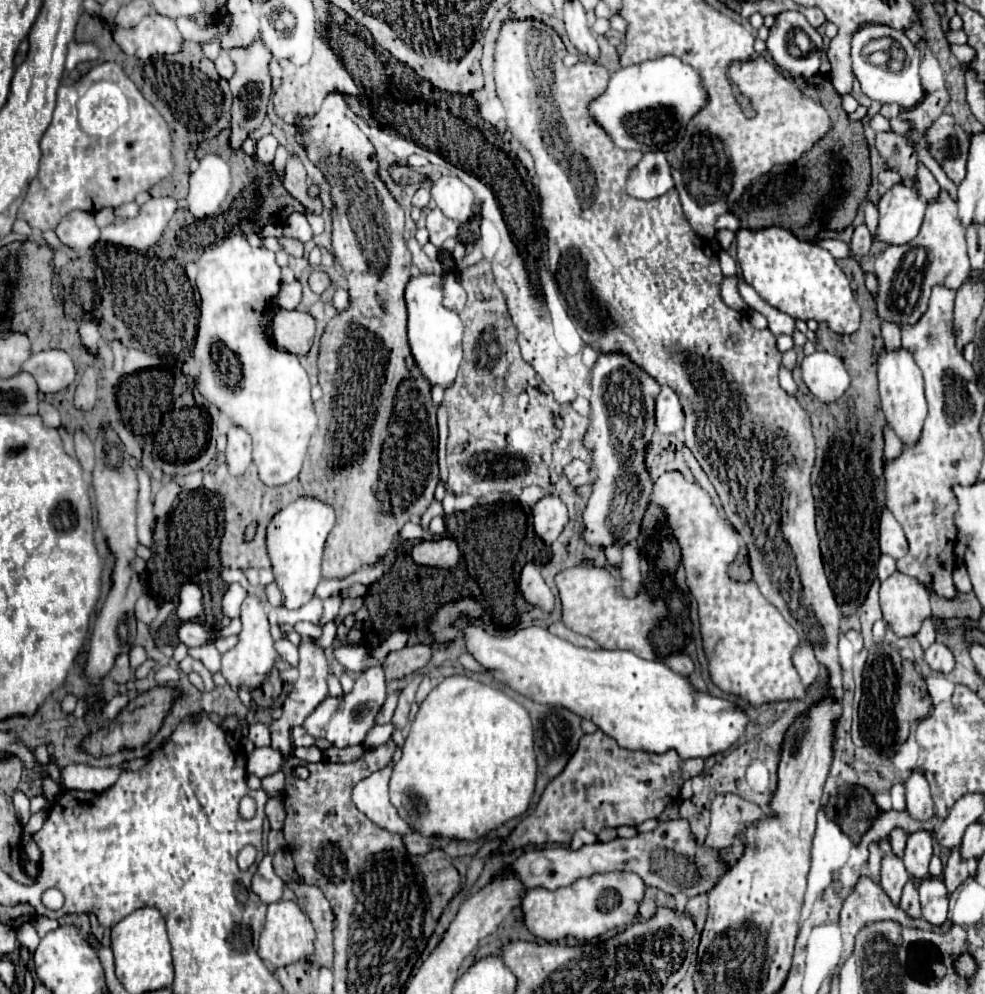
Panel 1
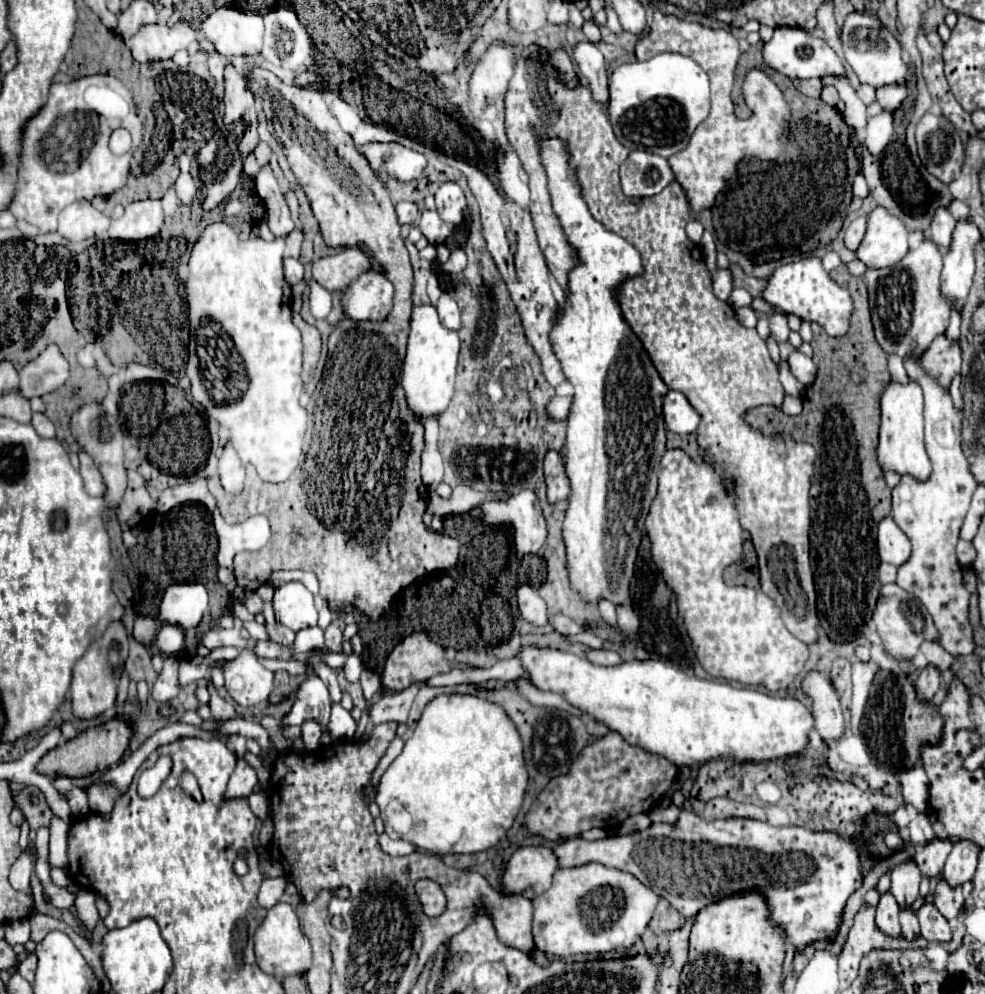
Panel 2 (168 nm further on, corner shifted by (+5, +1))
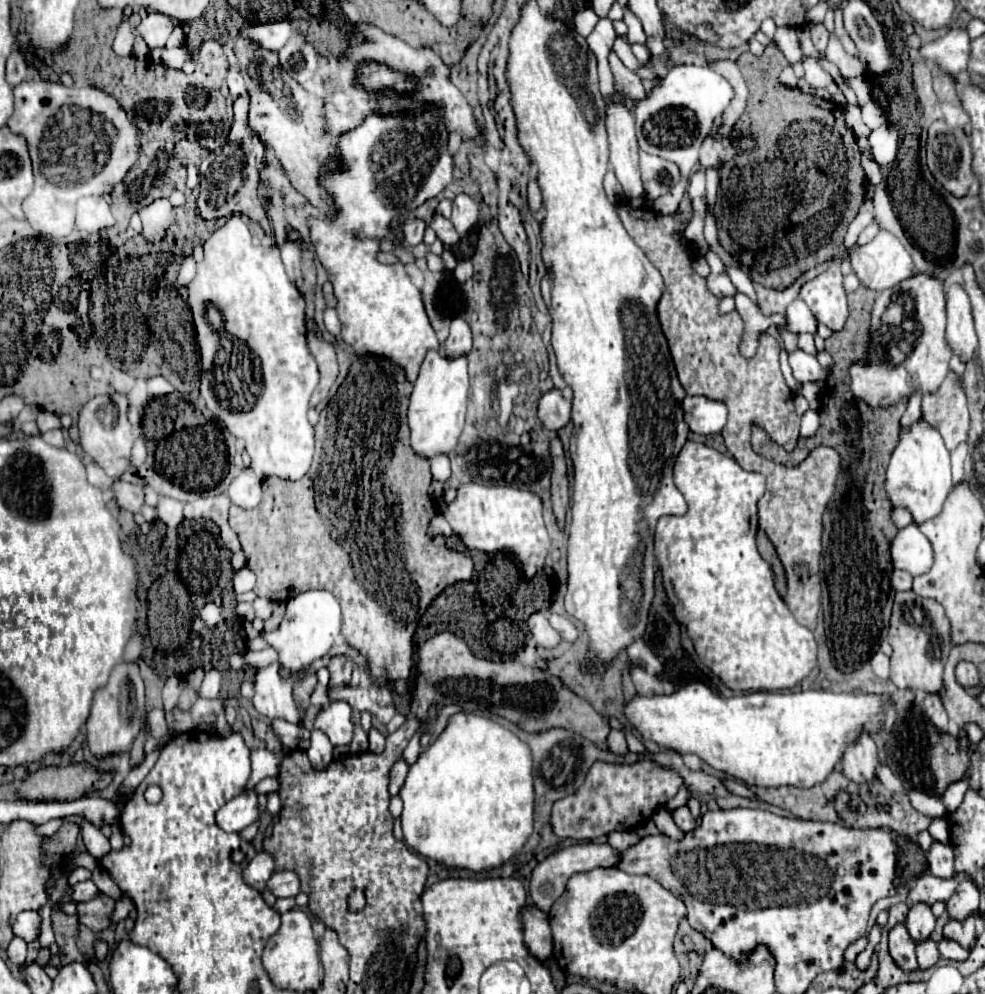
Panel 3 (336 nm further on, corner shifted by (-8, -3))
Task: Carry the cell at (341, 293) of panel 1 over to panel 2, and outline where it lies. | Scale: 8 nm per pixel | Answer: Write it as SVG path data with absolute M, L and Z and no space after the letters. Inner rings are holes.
M309 281L309 305L311 305L311 315L315 319L327 319L329 311L331 311L331 293L327 289L323 289L317 281Z

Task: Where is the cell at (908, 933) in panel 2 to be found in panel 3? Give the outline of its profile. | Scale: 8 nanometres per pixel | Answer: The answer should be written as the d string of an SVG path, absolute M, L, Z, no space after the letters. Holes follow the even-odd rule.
M932 939L918 941L918 943L916 943L916 955L918 955L918 965L920 965L922 969L932 967L934 963L940 961L940 953L938 953L936 943L934 943Z

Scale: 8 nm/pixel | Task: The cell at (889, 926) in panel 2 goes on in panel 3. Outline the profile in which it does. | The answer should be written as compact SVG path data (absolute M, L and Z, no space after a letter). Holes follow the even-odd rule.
M898 923L896 927L890 929L888 941L890 941L890 955L902 969L912 971L918 967L914 953L914 939L910 939L910 933L906 931L904 923Z

